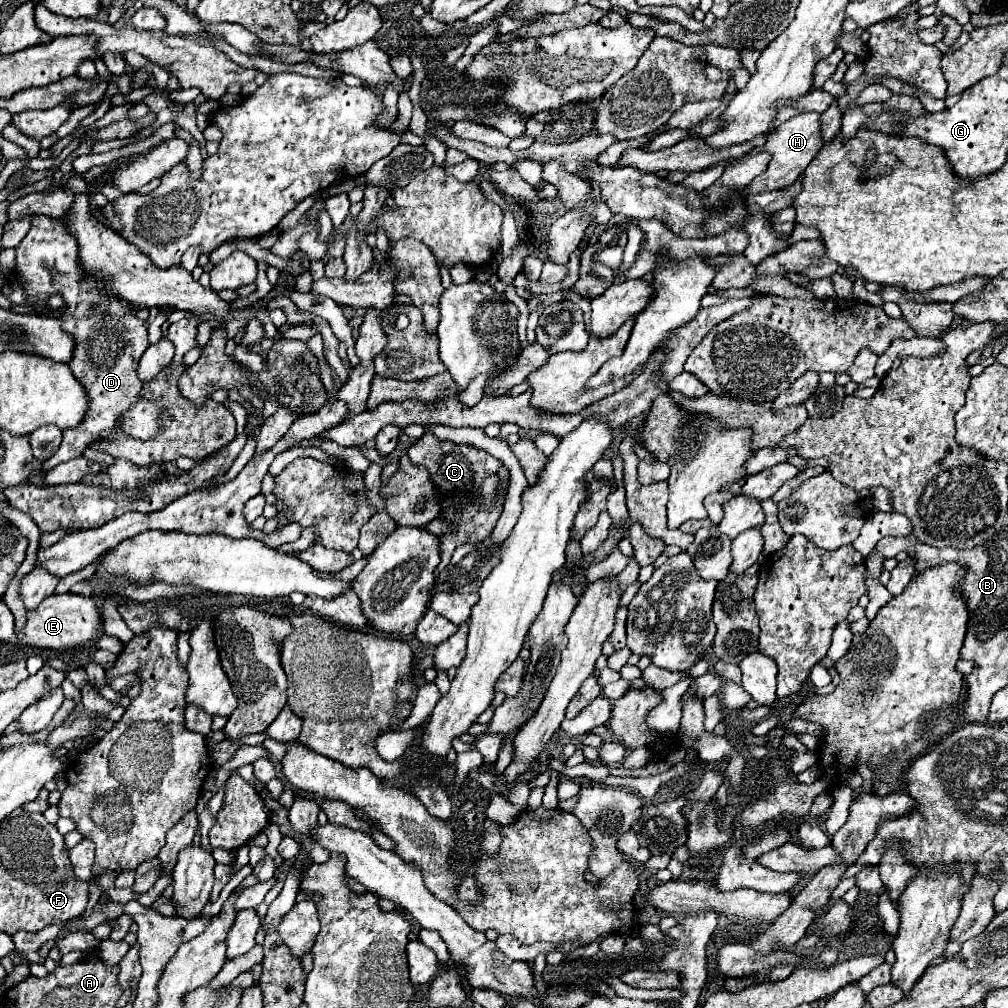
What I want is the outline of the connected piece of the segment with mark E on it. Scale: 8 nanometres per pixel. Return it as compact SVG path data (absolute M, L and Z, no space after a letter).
M62 593L62 595L50 595L46 597L36 609L26 609L26 625L22 631L16 631L18 643L32 645L32 647L46 647L46 649L64 649L64 647L80 647L88 643L98 627L100 627L100 615L96 611L94 599L82 597L76 593Z

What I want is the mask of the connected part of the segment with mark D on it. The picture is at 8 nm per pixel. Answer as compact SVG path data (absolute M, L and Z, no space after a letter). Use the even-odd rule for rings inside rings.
M32 215L30 231L16 247L16 279L22 285L26 299L32 303L32 313L36 315L48 315L52 311L48 307L48 299L52 295L60 295L64 299L60 323L76 343L74 357L68 365L88 395L88 409L82 423L62 431L60 449L54 457L44 461L44 471L56 467L60 461L80 457L92 441L110 437L118 423L124 433L138 439L150 439L158 431L158 409L154 409L154 403L146 399L138 401L144 385L138 381L136 369L148 347L146 323L134 315L134 305L126 303L126 299L90 277L78 261L78 243L74 235L66 231L64 223L46 215Z

